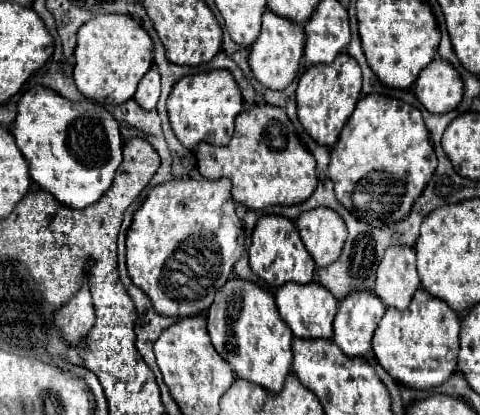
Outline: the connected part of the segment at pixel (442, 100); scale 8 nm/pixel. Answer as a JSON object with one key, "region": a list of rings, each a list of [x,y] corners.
{"region":[[[435,58],[421,70],[415,82],[415,96],[433,114],[449,112],[463,98],[461,76],[447,60]]]}

